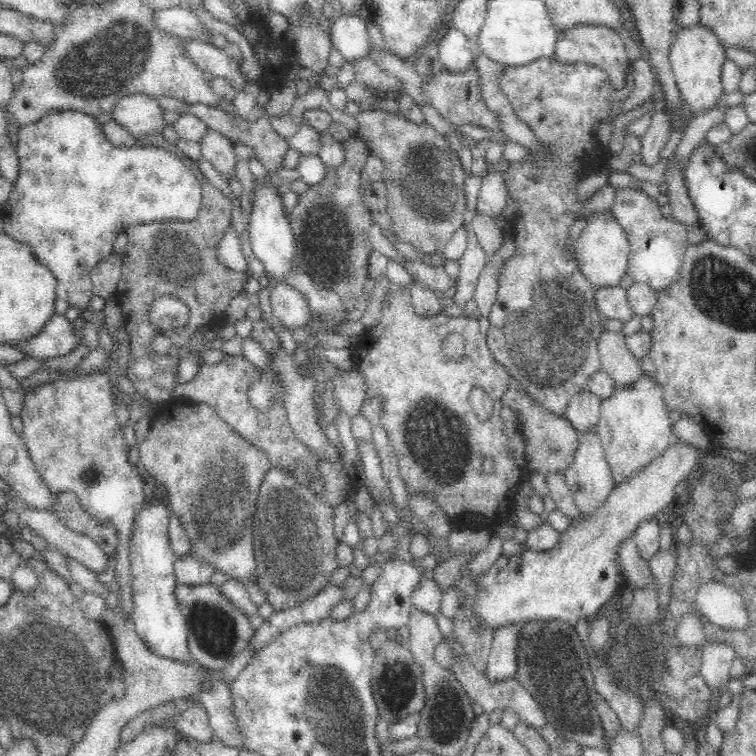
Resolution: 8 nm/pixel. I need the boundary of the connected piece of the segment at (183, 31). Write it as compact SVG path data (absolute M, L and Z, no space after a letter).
M182 7L161 9L155 12L153 20L158 29L175 34L181 39L194 38L198 42L211 43L208 28L200 22L194 11Z

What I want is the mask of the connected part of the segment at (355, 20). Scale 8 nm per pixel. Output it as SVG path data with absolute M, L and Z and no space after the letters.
M340 14L329 22L331 45L339 50L347 61L369 56L372 43L365 20L355 15Z

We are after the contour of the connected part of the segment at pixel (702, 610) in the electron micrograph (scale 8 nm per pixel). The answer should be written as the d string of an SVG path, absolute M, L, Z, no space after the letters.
M721 582L703 584L695 596L697 613L704 621L725 629L742 629L748 617L740 593Z

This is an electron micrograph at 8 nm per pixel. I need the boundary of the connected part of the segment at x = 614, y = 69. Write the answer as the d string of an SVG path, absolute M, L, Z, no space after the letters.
M589 24L572 26L570 30L564 30L558 34L554 57L562 63L584 63L597 66L607 74L612 88L622 90L626 86L628 64L631 63L626 55L624 39L624 36L607 26L590 26Z

